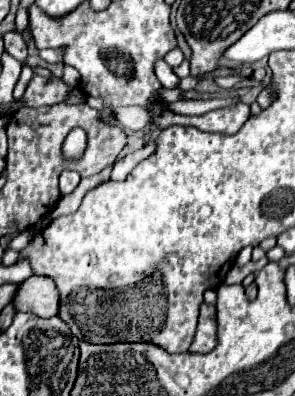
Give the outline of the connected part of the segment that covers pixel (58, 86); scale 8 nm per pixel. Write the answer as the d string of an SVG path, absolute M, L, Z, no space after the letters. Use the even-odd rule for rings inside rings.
M32 76L30 84L26 86L24 96L18 100L22 108L36 108L42 104L58 104L64 102L68 92L68 86L60 78L42 78L42 76Z

